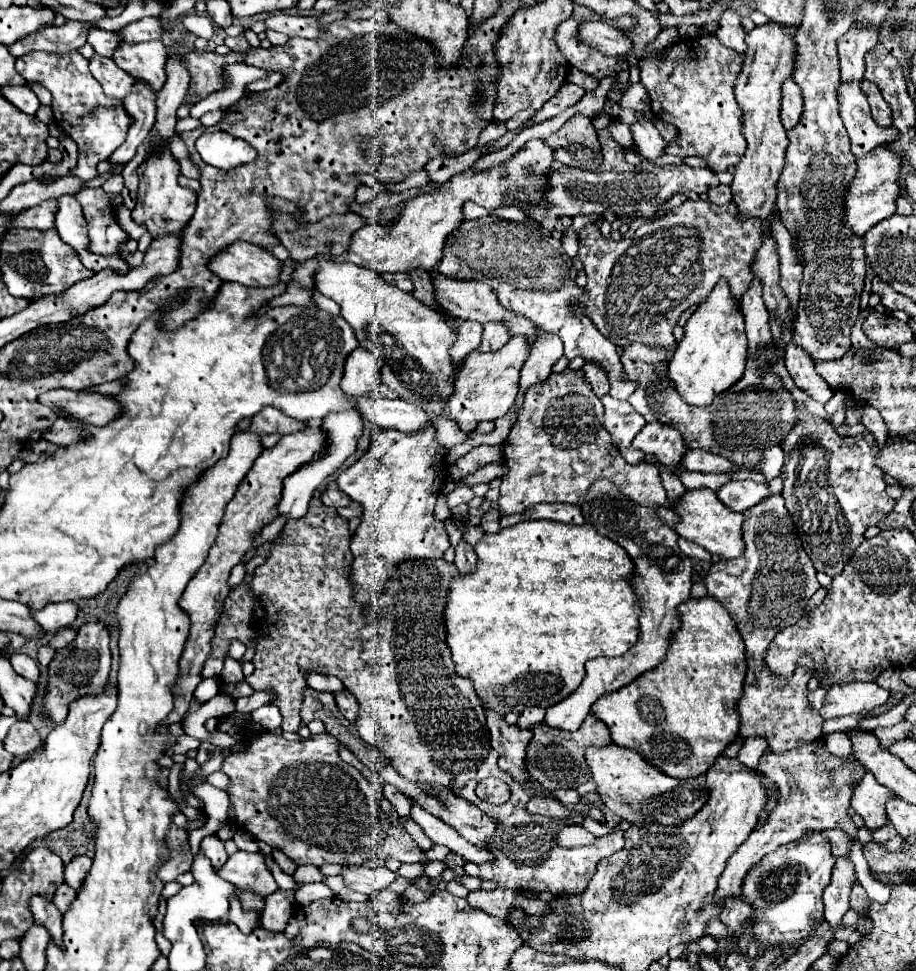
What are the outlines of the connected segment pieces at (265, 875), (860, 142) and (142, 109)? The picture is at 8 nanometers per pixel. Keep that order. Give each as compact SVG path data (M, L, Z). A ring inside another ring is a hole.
M236 852L218 874L232 882L238 890L252 890L260 896L268 896L278 890L278 884L260 854Z
M840 82L840 116L852 142L852 154L862 158L872 148L882 146L898 136L896 130L880 128L870 116L870 104L860 82Z
M146 84L144 86L134 86L132 92L128 94L128 98L124 98L124 108L132 116L134 122L128 130L128 138L124 140L124 144L110 158L112 162L126 164L132 158L132 154L136 154L136 146L140 146L142 140L146 138L146 134L152 130L154 114L156 114L154 98L156 98L156 94Z

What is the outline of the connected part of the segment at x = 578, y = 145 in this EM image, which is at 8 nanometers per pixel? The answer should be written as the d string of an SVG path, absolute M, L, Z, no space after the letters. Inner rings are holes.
M586 116L570 118L556 134L548 138L554 148L554 158L564 166L578 170L598 170L602 150L592 120Z

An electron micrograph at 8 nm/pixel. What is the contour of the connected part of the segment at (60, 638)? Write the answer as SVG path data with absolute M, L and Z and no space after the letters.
M64 628L64 630L56 632L56 634L50 638L50 648L60 650L60 648L68 646L74 638L76 638L76 630L74 630L74 628Z

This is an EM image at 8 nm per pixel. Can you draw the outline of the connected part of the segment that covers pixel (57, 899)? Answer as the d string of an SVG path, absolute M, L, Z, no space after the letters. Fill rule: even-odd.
M60 884L60 888L56 890L56 894L54 894L54 906L62 912L62 914L66 914L66 910L68 910L68 906L72 904L72 900L76 898L76 892L68 886L68 884Z

